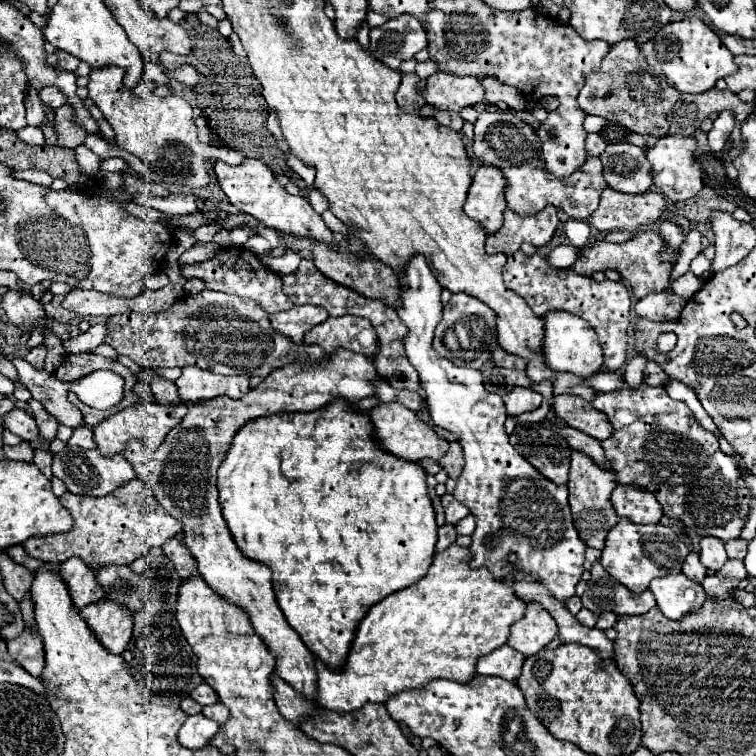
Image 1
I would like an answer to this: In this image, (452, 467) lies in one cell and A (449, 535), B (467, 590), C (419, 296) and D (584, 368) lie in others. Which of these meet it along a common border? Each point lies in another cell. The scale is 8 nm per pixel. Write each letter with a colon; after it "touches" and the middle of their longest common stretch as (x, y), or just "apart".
A: apart
B: apart
C: touches (463, 458)
D: apart

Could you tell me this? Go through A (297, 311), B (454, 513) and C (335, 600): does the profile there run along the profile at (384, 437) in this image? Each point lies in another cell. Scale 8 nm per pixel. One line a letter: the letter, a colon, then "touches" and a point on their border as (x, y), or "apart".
A: apart
B: apart
C: touches (383, 447)

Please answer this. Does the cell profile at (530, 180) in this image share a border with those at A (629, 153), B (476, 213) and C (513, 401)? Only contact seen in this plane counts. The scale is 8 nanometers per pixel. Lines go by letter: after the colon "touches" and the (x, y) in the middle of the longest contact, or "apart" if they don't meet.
A: touches (601, 171)
B: touches (504, 180)
C: apart

